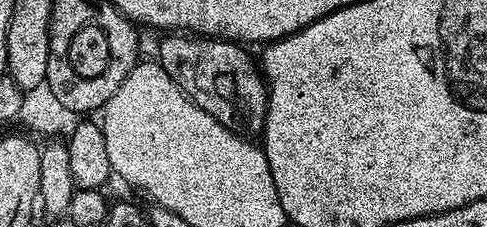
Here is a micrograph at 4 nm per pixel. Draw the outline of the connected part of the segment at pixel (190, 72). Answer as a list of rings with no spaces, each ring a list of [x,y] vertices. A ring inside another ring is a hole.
[[[168,33],[163,36],[160,43],[160,56],[158,62],[161,67],[170,73],[170,77],[176,84],[190,96],[199,107],[214,121],[231,127],[245,136],[252,137],[263,132],[264,118],[268,112],[268,97],[266,83],[263,78],[252,68],[252,59],[247,55],[245,48],[235,41],[229,41],[223,37],[189,37],[184,33]]]

